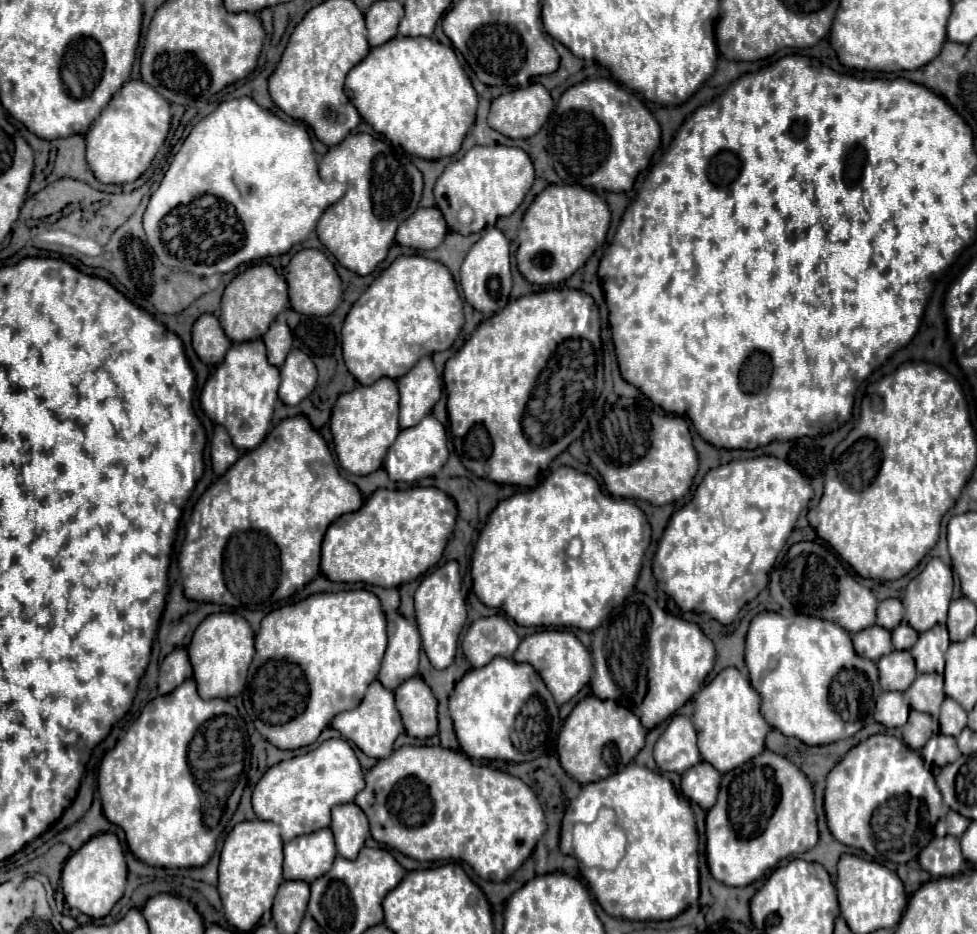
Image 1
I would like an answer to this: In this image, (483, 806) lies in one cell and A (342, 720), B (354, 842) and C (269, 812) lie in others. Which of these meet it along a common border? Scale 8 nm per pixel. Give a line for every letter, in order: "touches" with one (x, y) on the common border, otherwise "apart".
A: touches (387, 756)
B: touches (365, 815)
C: touches (363, 786)

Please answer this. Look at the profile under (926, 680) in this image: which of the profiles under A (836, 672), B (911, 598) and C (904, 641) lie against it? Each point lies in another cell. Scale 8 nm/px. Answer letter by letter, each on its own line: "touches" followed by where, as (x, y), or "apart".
A: apart
B: apart
C: apart

